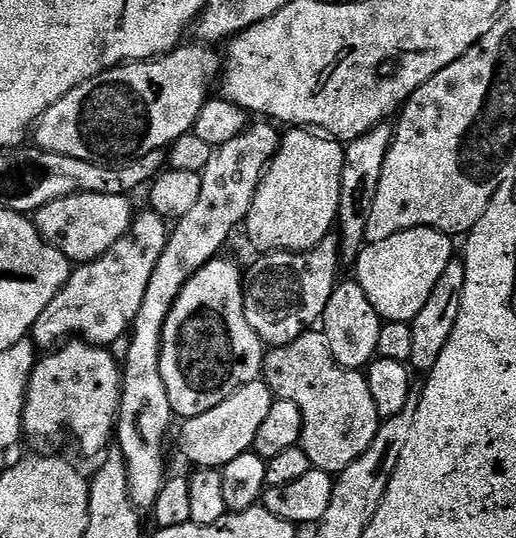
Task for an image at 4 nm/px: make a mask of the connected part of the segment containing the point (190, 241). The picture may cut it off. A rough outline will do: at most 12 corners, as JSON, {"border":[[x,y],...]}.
{"border":[[281,132],[215,148],[175,220],[122,359],[114,432],[151,512],[174,416],[162,333],[186,281],[250,213]]}

